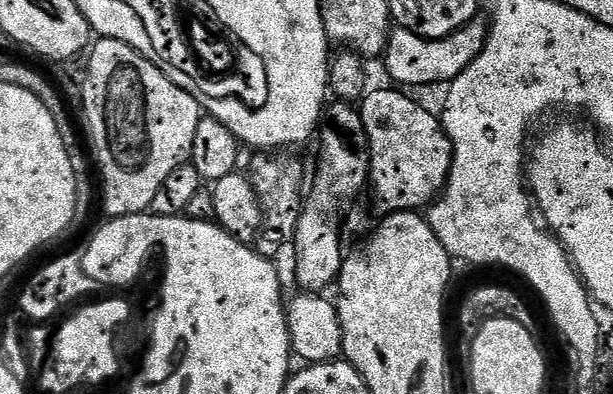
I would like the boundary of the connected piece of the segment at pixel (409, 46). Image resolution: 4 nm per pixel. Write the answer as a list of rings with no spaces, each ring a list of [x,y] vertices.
[[[477,18],[469,24],[463,24],[458,31],[437,40],[425,40],[423,36],[414,34],[410,30],[399,26],[393,27],[388,34],[388,45],[384,47],[382,63],[388,71],[393,85],[403,86],[405,89],[420,88],[423,84],[441,84],[447,86],[466,70],[482,54],[486,46],[486,38],[490,24],[487,19]]]

